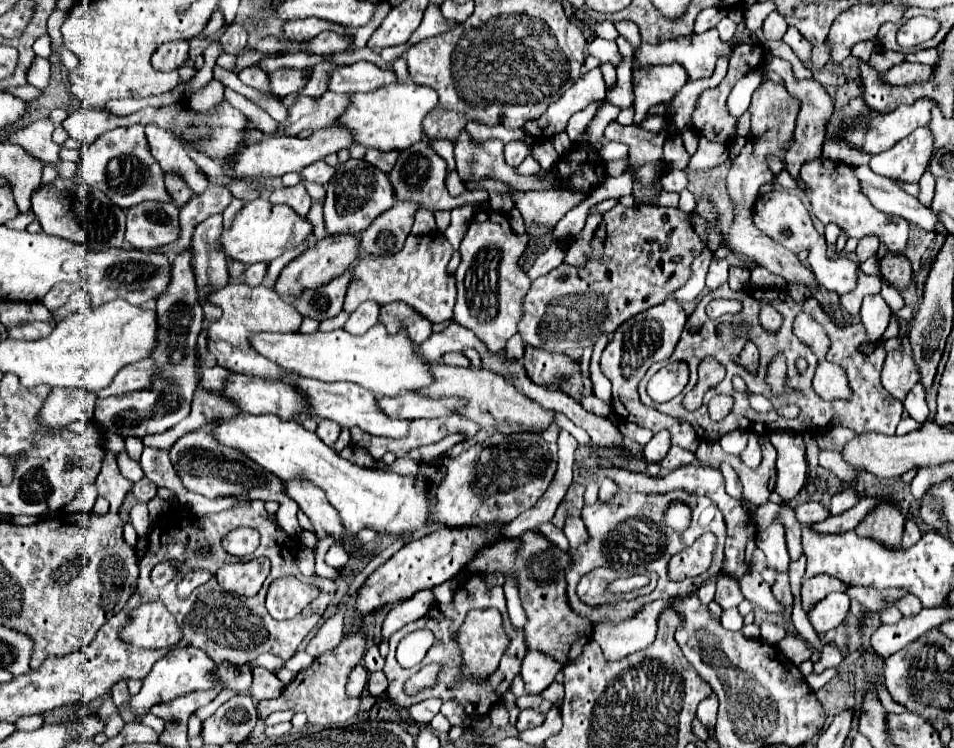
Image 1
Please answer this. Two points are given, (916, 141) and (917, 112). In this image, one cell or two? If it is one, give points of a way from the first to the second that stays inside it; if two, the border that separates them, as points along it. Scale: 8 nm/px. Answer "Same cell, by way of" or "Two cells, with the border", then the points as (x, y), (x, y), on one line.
Two cells, with the border (873, 156), (890, 150), (896, 143), (908, 137), (912, 131), (918, 130), (918, 127), (929, 126)

